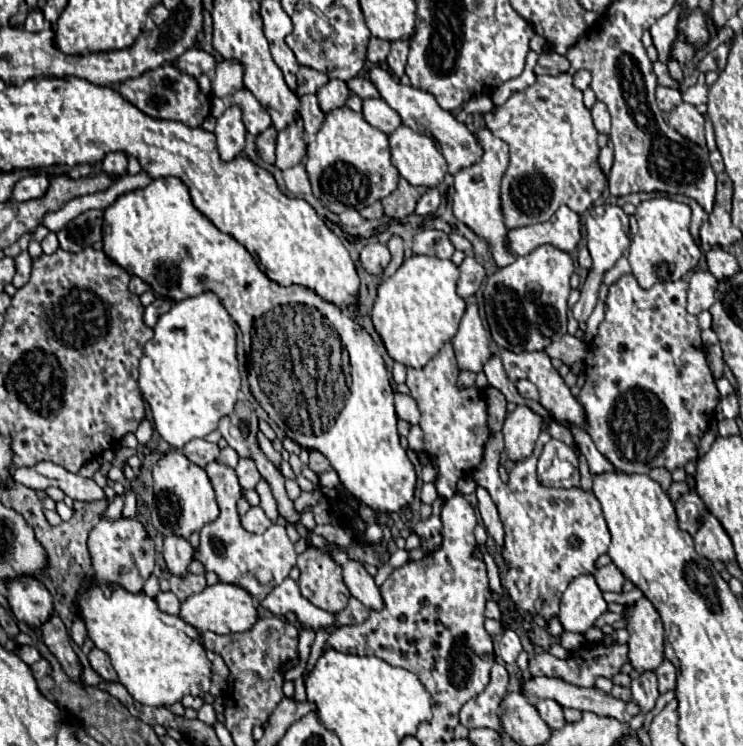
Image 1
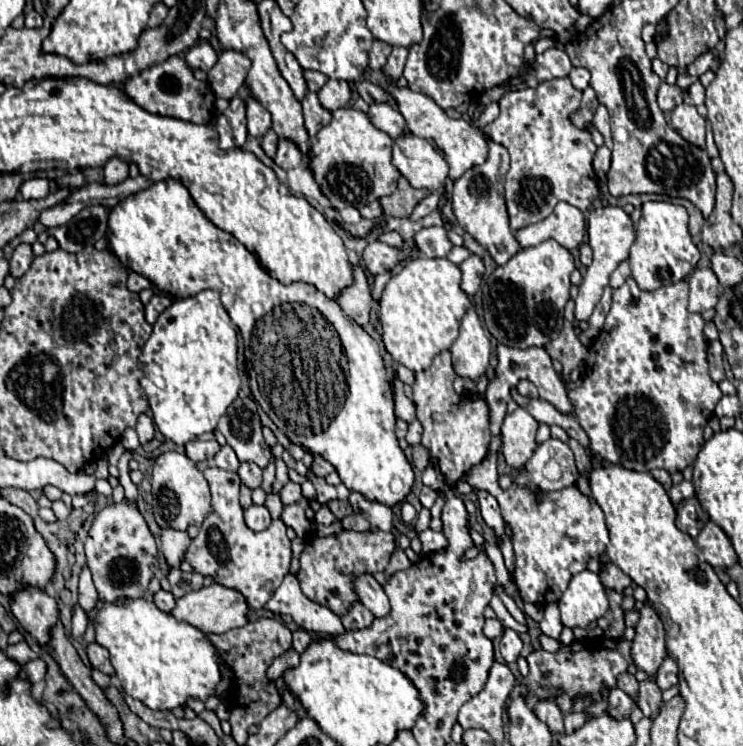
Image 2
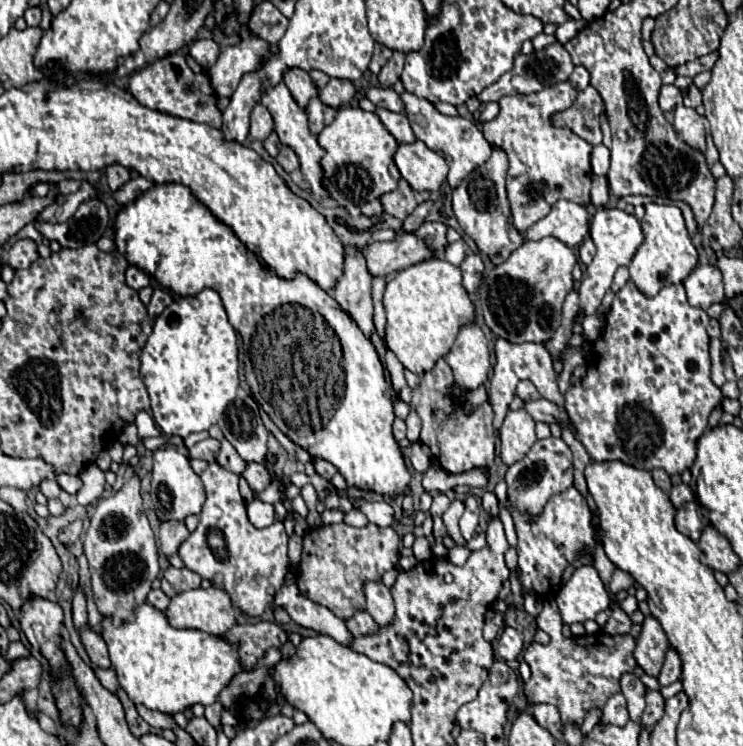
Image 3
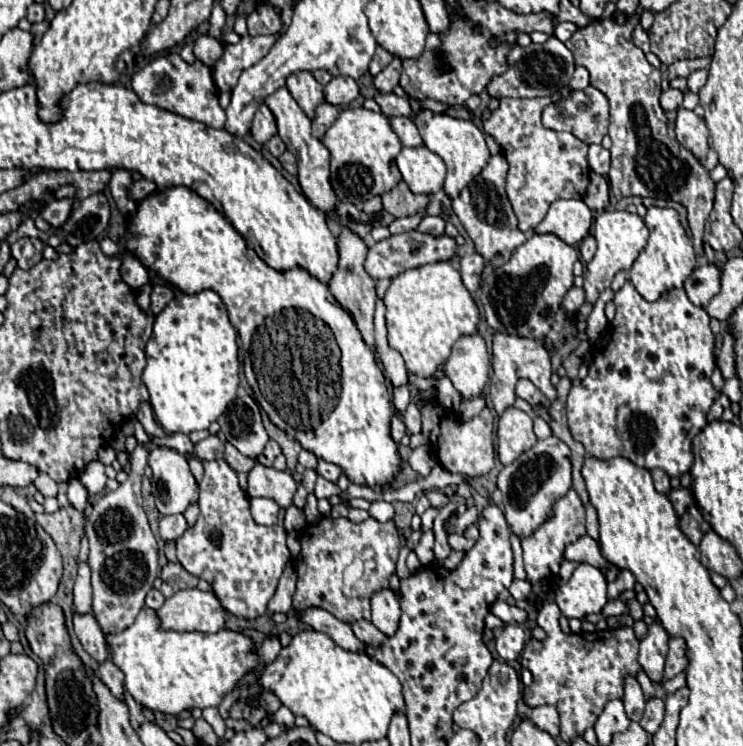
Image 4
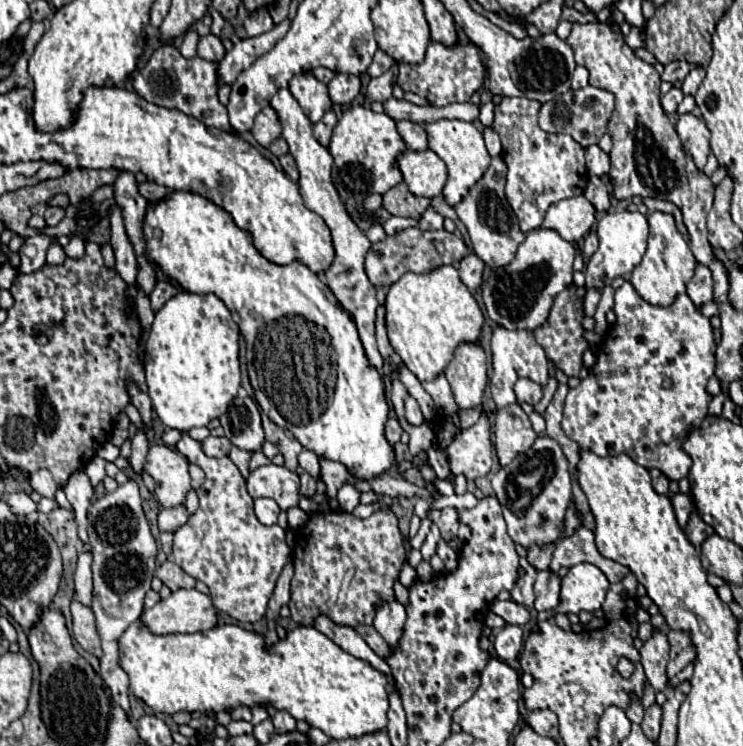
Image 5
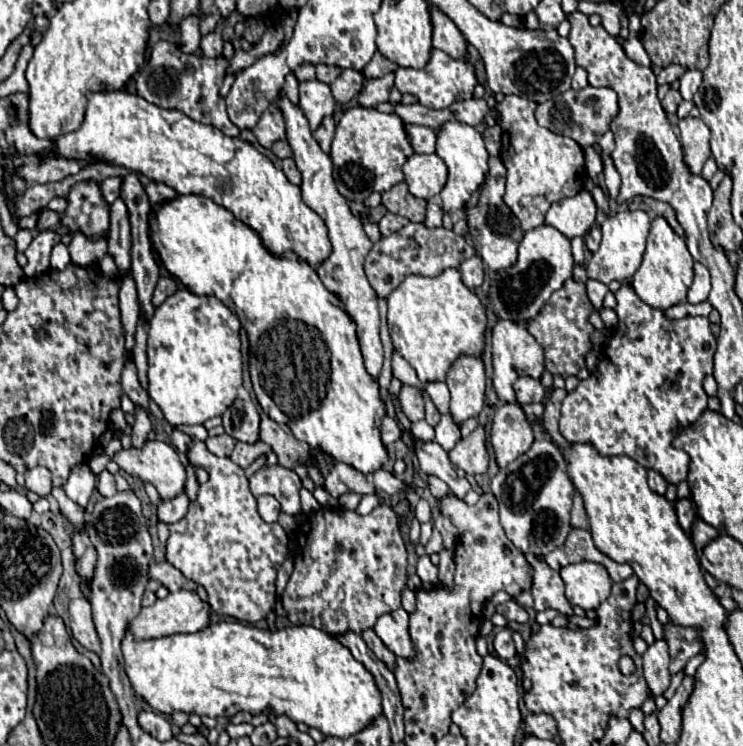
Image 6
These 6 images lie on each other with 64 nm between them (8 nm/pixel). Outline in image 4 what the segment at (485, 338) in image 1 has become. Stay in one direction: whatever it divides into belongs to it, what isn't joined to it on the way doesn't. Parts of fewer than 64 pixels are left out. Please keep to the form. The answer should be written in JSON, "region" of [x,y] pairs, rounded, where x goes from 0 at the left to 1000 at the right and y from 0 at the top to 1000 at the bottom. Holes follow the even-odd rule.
{"region":[[[624,448],[608,464],[608,475],[598,488],[600,504],[624,536],[646,528],[657,512],[659,477],[651,453],[641,448]]]}

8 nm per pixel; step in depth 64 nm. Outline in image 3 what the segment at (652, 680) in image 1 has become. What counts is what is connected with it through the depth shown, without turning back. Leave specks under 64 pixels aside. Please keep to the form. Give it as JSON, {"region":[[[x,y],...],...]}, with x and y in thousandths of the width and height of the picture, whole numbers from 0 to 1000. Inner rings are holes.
{"region":[[[869,922],[869,952],[867,952],[867,960],[864,960],[864,971],[869,976],[878,976],[891,962],[891,954],[894,954],[891,930],[886,925]]]}

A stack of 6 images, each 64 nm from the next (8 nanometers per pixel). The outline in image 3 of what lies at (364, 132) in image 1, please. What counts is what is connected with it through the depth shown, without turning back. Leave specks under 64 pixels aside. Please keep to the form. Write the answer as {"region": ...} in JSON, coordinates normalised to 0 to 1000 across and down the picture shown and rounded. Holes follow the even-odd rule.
{"region":[[[455,145],[450,164],[428,180],[428,193],[439,204],[431,214],[436,231],[433,249],[455,276],[487,276],[490,271],[501,271],[533,252],[538,231],[530,220],[530,198],[536,190],[503,150]]]}

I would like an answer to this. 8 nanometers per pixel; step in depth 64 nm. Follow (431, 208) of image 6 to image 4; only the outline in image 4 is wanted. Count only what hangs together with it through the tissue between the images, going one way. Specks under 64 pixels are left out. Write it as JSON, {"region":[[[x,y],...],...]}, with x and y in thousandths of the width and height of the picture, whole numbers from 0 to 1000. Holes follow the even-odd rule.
{"region":[[[571,290],[563,308],[568,314],[581,314],[581,316],[595,316],[598,314],[598,295],[590,290]]]}

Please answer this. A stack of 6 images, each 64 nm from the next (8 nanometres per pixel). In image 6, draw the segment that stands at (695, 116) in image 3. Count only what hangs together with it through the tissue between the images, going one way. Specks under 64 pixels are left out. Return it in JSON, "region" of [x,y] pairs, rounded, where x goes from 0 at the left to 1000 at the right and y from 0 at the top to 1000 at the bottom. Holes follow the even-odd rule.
{"region":[[[923,155],[913,166],[915,193],[921,201],[921,214],[934,233],[945,231],[948,217],[956,212],[956,174],[942,158]]]}

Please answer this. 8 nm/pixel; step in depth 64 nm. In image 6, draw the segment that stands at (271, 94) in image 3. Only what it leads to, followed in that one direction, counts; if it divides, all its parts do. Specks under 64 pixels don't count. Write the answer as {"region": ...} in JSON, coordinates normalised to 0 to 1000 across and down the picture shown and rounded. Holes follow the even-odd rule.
{"region":[[[377,121],[374,129],[369,131],[369,139],[380,147],[382,153],[382,164],[385,164],[385,188],[393,198],[393,209],[398,214],[398,223],[406,233],[406,268],[412,271],[415,279],[420,279],[441,303],[444,311],[444,324],[447,324],[447,340],[444,346],[439,346],[428,359],[428,370],[436,378],[436,383],[452,394],[466,418],[471,421],[471,426],[479,432],[482,437],[482,456],[485,456],[485,466],[487,466],[487,477],[490,477],[490,488],[493,496],[509,507],[511,496],[514,496],[514,458],[511,458],[511,429],[509,429],[509,402],[506,402],[506,391],[498,383],[493,367],[490,367],[490,346],[501,332],[501,324],[495,322],[487,298],[482,292],[474,290],[466,265],[455,257],[450,239],[447,239],[447,212],[428,196],[428,190],[420,182],[420,174],[415,169],[415,161],[409,155],[409,150],[404,147],[401,139],[390,137],[385,123]]]}

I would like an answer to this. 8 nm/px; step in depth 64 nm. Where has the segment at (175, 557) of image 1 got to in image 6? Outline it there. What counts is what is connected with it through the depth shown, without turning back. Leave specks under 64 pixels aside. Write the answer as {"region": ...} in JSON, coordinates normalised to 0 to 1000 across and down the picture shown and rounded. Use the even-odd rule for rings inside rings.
{"region":[[[250,662],[237,665],[234,670],[226,670],[226,673],[215,673],[213,676],[213,697],[221,702],[242,700],[250,692],[253,678],[256,678],[256,673],[253,673]]]}

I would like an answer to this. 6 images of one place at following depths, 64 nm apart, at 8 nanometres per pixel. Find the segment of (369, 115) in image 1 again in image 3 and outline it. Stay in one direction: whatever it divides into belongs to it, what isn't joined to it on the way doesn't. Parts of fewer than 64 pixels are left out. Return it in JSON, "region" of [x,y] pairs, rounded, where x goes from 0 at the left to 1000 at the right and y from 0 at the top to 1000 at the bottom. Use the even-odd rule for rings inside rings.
{"region":[[[506,145],[503,150],[511,164],[520,169],[520,174],[536,188],[536,190],[557,190],[560,182],[549,166],[549,158],[546,153],[538,153],[538,150],[525,150],[520,145]]]}

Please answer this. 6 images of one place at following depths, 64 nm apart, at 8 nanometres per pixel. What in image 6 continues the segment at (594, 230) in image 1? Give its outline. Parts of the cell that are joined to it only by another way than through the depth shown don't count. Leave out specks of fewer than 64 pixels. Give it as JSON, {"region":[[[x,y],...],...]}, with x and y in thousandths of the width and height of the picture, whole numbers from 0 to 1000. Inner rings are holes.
{"region":[[[843,282],[843,284],[832,284],[821,292],[816,292],[808,300],[810,308],[810,324],[808,332],[797,340],[794,351],[789,354],[791,362],[791,373],[805,375],[810,381],[821,381],[824,375],[843,375],[851,373],[853,365],[859,362],[867,335],[869,335],[869,319],[872,319],[872,308],[875,308],[875,290],[867,282]]]}

